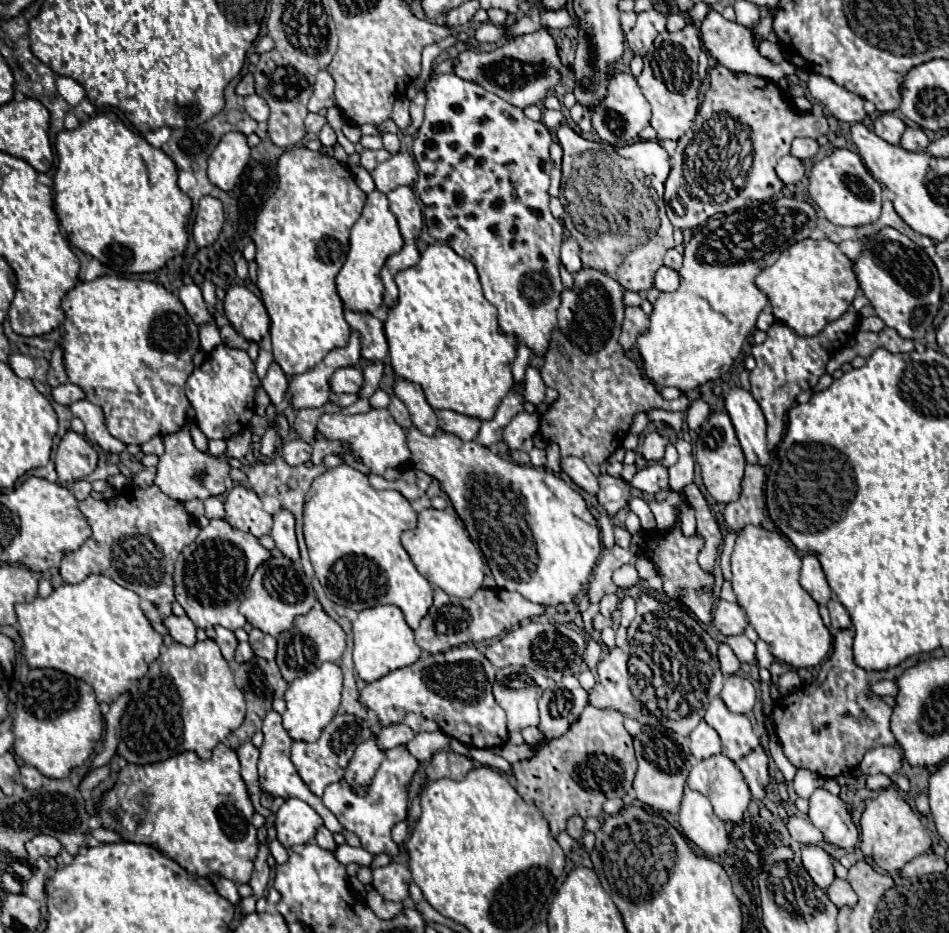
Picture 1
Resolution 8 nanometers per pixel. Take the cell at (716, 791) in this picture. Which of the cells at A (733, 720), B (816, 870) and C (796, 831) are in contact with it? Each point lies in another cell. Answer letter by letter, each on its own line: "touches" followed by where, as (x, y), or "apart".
A: touches (729, 757)
B: apart
C: apart

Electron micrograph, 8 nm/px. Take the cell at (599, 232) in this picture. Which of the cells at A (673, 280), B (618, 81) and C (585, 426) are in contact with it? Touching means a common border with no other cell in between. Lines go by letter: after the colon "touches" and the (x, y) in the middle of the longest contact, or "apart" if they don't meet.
A: touches (654, 275)
B: touches (618, 146)
C: touches (607, 275)

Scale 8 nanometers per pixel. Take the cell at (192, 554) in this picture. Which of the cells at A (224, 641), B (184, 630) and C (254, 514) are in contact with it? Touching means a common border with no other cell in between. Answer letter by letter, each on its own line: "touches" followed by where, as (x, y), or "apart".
A: touches (225, 627)
B: touches (191, 620)
C: touches (240, 529)

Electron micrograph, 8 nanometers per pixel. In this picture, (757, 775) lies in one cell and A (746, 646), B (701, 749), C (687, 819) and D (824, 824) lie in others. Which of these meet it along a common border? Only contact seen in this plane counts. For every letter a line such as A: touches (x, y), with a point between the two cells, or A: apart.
A: apart
B: apart
C: apart
D: apart

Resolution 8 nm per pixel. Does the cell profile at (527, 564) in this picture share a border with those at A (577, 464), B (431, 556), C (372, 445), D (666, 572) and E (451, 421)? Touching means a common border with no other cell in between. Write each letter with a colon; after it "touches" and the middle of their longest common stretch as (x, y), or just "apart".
A: touches (572, 483)
B: touches (469, 535)
C: touches (408, 447)
D: apart
E: touches (456, 436)

